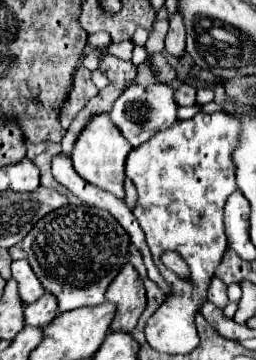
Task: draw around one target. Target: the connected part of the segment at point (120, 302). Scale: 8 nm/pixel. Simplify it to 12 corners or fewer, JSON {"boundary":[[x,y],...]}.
{"boundary":[[131,264],[105,298],[117,306],[111,330],[131,332],[145,310],[145,286]]}

